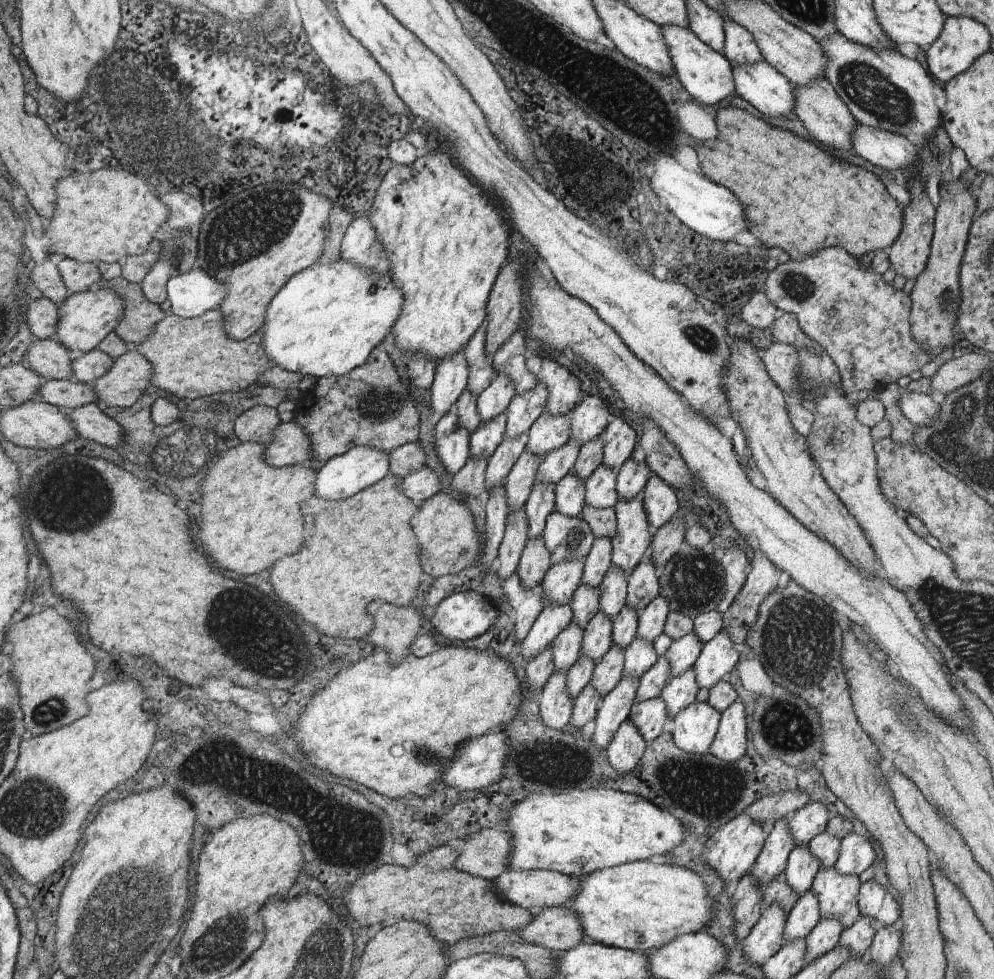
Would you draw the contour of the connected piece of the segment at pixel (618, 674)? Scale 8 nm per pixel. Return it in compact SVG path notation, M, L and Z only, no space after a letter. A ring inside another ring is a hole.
M613 644L610 650L595 663L590 683L602 699L618 686L624 672L624 661L624 648Z

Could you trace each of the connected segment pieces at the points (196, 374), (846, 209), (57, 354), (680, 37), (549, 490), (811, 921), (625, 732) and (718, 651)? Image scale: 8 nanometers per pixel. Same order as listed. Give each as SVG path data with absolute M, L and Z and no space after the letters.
M214 309L208 312L205 312L202 316L192 317L189 319L185 319L179 316L174 315L172 312L169 312L160 322L157 322L156 328L154 328L154 332L150 334L150 338L146 338L142 344L137 346L133 346L136 348L138 352L142 352L144 356L148 358L152 362L152 384L156 386L156 388L162 388L162 390L166 390L168 394L172 394L172 396L176 396L176 398L202 398L202 396L210 396L213 394L218 394L219 392L237 392L238 394L246 393L246 389L256 383L259 375L263 372L266 372L268 368L273 368L276 366L276 362L274 360L270 360L268 358L268 354L264 352L263 348L263 340L264 340L264 332L260 329L252 336L248 336L246 340L234 340L226 333L224 330L224 314L222 310Z
M728 104L718 110L715 119L720 136L708 142L698 141L695 145L702 172L712 182L730 188L738 196L750 220L750 232L768 249L780 246L792 259L804 260L824 248L826 236L826 248L840 246L850 256L858 258L864 252L891 247L902 232L902 206L888 194L874 173L840 162L816 144L806 142L788 130L772 128L764 117L758 118L745 109Z
M36 339L24 356L24 362L44 380L73 380L72 361L76 356L64 344L47 339Z
M660 26L663 29L664 42L671 52L673 72L677 74L677 81L697 100L706 106L718 106L724 100L737 95L735 77L732 76L730 61L723 53L716 52L711 45L706 44L696 36L692 29L680 26Z
M535 482L525 504L529 538L541 536L552 510L555 510L555 485Z
M812 890L804 892L787 914L784 926L784 943L788 940L806 938L821 920L820 902Z
M626 718L607 746L607 760L614 770L626 774L641 762L647 743L640 736L634 722Z
M721 630L702 647L700 656L693 664L698 688L710 690L724 678L726 670L732 670L738 662L738 650L732 644L728 630Z

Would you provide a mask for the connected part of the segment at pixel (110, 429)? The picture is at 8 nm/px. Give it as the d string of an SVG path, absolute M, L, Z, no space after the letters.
M88 404L67 411L67 415L80 437L121 450L124 444L124 428L114 418L104 414L100 407L99 404Z

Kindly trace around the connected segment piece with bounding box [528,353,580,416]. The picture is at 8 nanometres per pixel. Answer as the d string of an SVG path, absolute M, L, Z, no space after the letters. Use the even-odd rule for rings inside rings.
M533 353L528 359L528 368L538 378L538 382L542 382L548 390L547 412L554 414L554 416L560 416L560 414L566 414L568 410L573 410L576 400L578 400L578 394L580 394L580 384L578 384L578 378L568 368L549 358L549 356L543 358L540 354Z

